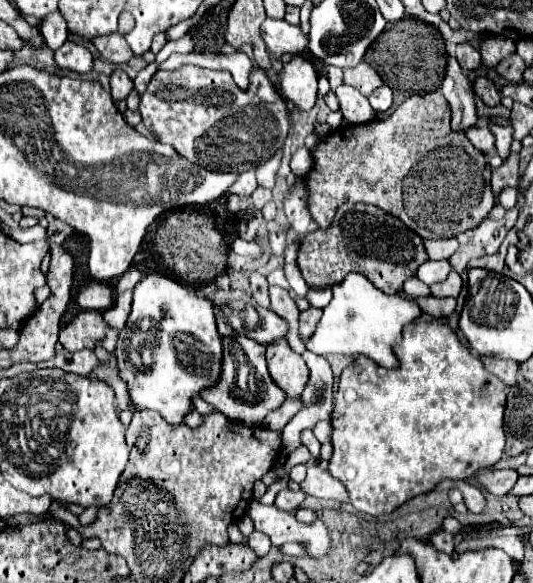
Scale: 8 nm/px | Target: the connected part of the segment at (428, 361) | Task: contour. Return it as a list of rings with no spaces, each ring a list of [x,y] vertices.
[[[410,323],[404,327],[402,331],[402,341],[398,345],[398,361],[400,361],[400,369],[384,369],[378,363],[374,363],[374,359],[366,357],[366,355],[358,355],[344,371],[340,377],[340,385],[338,385],[338,393],[334,397],[334,411],[332,411],[332,447],[334,453],[330,457],[330,465],[328,471],[340,479],[348,493],[350,493],[350,503],[368,515],[388,515],[392,513],[396,507],[400,507],[402,503],[418,497],[418,495],[426,495],[428,491],[436,489],[438,483],[442,483],[444,479],[470,479],[476,471],[492,467],[500,461],[502,453],[504,453],[504,427],[502,427],[502,419],[504,419],[504,407],[506,407],[506,385],[496,377],[490,375],[480,357],[472,355],[456,337],[456,333],[440,323]]]

